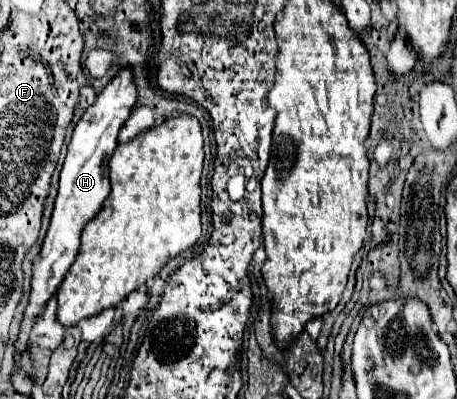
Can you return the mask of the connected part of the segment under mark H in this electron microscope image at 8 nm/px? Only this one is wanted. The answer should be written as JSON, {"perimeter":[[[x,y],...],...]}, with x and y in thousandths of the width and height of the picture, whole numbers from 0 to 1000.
{"perimeter":[[[280,163],[223,223],[210,258],[188,273],[188,283],[162,318],[162,338],[149,358],[149,383],[144,383],[144,398],[131,429],[131,469],[127,469],[123,509],[118,509],[114,554],[109,554],[101,599],[92,609],[88,654],[74,654],[74,674],[70,674],[74,679],[70,684],[70,739],[66,739],[66,764],[53,789],[44,840],[39,840],[39,860],[35,860],[39,885],[57,875],[61,835],[66,835],[66,820],[79,789],[88,789],[96,759],[123,734],[123,724],[136,709],[136,694],[144,689],[149,669],[162,659],[162,644],[175,614],[175,579],[184,574],[188,554],[197,554],[197,544],[210,539],[214,519],[236,494],[236,479],[241,479],[236,404],[258,363],[258,333],[267,313],[276,308],[276,298],[284,293],[298,263],[298,248],[302,248],[302,223],[293,208],[293,178]]]}

